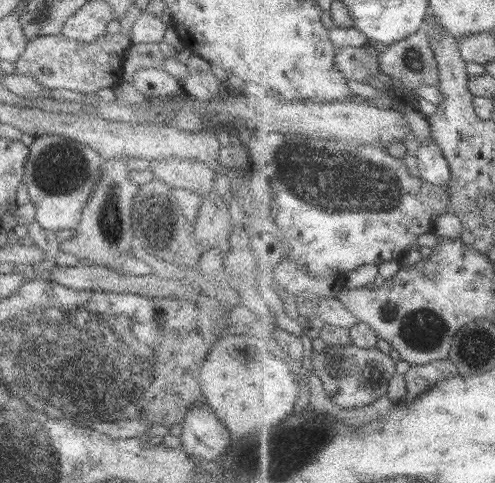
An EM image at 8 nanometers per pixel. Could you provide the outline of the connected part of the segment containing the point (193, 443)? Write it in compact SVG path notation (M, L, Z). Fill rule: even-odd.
M207 404L190 407L180 422L180 448L205 461L218 458L229 445L229 433Z

